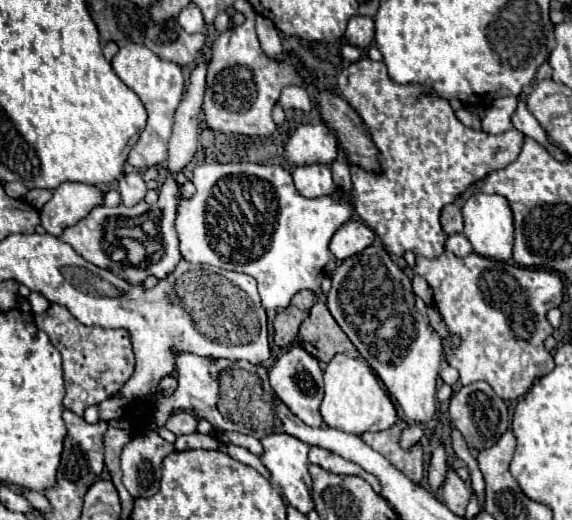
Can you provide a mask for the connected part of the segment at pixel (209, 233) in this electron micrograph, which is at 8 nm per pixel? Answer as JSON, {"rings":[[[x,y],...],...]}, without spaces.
{"rings":[[[230,162],[230,164],[202,164],[194,170],[192,182],[196,194],[192,198],[182,198],[176,230],[180,238],[180,254],[192,264],[212,264],[226,270],[244,272],[258,282],[258,292],[262,306],[266,310],[284,310],[292,296],[300,290],[320,292],[320,282],[332,276],[336,268],[336,258],[328,244],[334,232],[352,218],[352,202],[342,192],[324,194],[318,198],[302,196],[292,180],[290,170],[274,164],[252,164],[252,162]]]}

